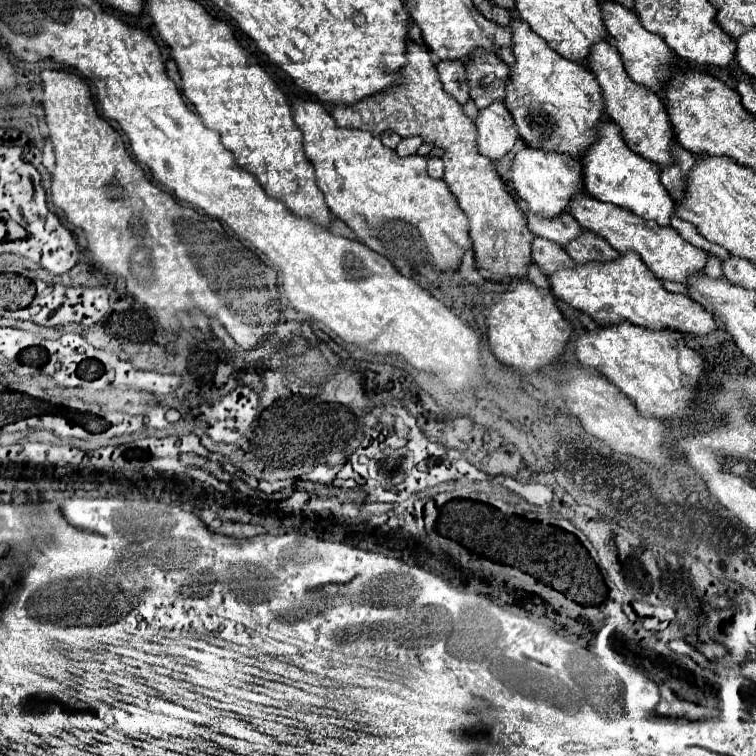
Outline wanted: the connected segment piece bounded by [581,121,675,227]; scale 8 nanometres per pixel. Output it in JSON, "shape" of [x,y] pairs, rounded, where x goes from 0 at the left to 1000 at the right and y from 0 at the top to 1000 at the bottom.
{"shape":[[[811,160],[795,163],[795,176],[790,189],[779,194],[779,200],[769,210],[771,216],[771,237],[774,237],[774,253],[800,269],[811,269],[821,276],[829,276],[851,290],[861,290],[872,295],[874,300],[885,298],[885,290],[893,279],[893,266],[882,255],[882,250],[874,245],[874,224],[869,216],[861,216],[851,210],[848,205],[837,202],[824,181],[821,173]]]}

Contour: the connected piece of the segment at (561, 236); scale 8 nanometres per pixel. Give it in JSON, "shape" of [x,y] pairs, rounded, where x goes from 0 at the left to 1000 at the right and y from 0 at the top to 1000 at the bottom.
{"shape":[[[694,282],[697,287],[697,298],[702,303],[705,311],[710,313],[718,313],[718,316],[726,316],[737,324],[742,324],[747,329],[750,321],[755,321],[758,316],[763,316],[771,306],[771,300],[750,282],[750,284],[742,284],[739,290],[731,290],[731,292],[724,292],[724,290],[716,290],[710,287],[708,282]]]}

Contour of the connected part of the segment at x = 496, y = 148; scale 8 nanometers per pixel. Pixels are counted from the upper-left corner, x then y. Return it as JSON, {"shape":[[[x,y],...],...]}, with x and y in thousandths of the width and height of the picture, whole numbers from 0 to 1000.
{"shape":[[[660,134],[634,147],[628,165],[631,165],[634,200],[652,213],[668,208],[687,187],[681,160],[676,149],[668,144],[668,139]]]}

